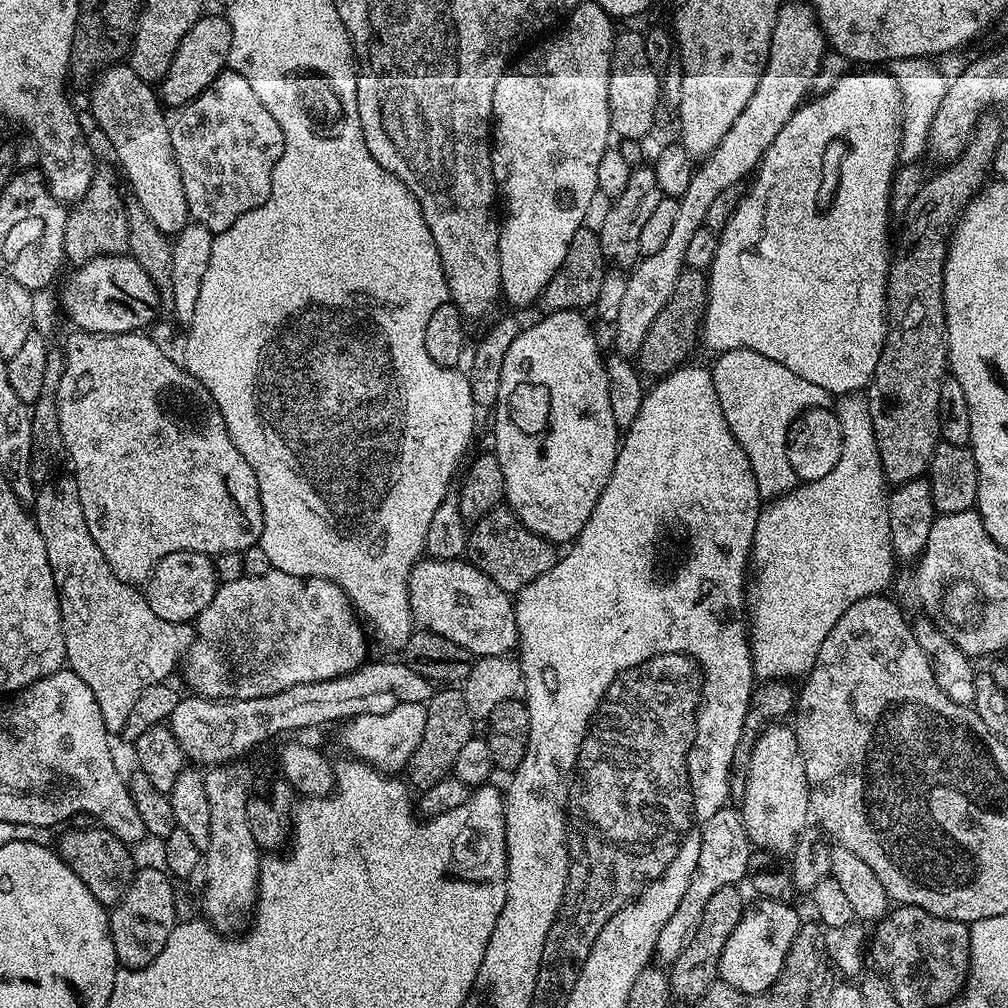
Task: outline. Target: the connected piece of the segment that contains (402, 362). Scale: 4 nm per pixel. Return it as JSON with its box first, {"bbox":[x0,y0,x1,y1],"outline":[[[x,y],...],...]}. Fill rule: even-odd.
{"bbox":[182,110,476,650],"outline":[[[350,110],[348,126],[354,126],[354,132],[350,134],[354,138],[354,152],[350,150],[350,158],[346,154],[346,176],[328,176],[328,184],[322,184],[320,180],[314,178],[314,172],[296,172],[296,168],[292,168],[292,166],[274,166],[272,192],[268,196],[267,204],[242,214],[242,218],[238,218],[238,222],[234,222],[234,226],[230,226],[230,230],[213,235],[212,245],[210,246],[210,266],[206,266],[206,278],[202,278],[202,290],[198,294],[197,304],[194,305],[194,318],[186,328],[188,341],[184,344],[182,364],[193,378],[198,382],[202,382],[202,386],[206,386],[206,390],[212,395],[217,406],[220,407],[220,413],[226,422],[226,430],[230,434],[234,446],[238,446],[242,458],[246,458],[246,462],[250,462],[250,466],[258,478],[262,510],[264,511],[264,529],[260,535],[259,544],[262,546],[262,550],[266,550],[266,555],[270,557],[272,569],[282,574],[294,574],[302,578],[322,578],[334,582],[347,594],[349,602],[351,602],[357,613],[365,621],[368,619],[372,623],[373,629],[371,628],[371,631],[374,636],[374,631],[376,631],[377,638],[386,647],[400,650],[405,647],[409,636],[414,631],[408,579],[411,576],[412,568],[425,555],[426,534],[430,530],[430,522],[433,521],[434,512],[450,494],[448,483],[451,482],[456,467],[458,467],[458,472],[461,467],[460,459],[467,454],[468,447],[472,444],[472,435],[476,432],[476,396],[472,393],[471,382],[460,373],[460,370],[438,366],[438,362],[434,362],[434,358],[430,358],[426,354],[426,322],[430,322],[430,314],[434,314],[434,310],[438,310],[438,306],[449,303],[448,280],[444,276],[444,267],[440,261],[438,246],[434,246],[434,234],[430,234],[430,226],[426,226],[426,218],[420,213],[420,207],[415,204],[410,190],[404,186],[404,183],[396,179],[394,174],[380,169],[378,162],[374,162],[370,150],[366,150],[366,146],[362,146],[362,144],[366,144],[366,138],[362,134],[362,127],[357,127],[358,122],[359,118],[356,117],[355,111]],[[368,168],[374,168],[374,176],[368,176]]]}

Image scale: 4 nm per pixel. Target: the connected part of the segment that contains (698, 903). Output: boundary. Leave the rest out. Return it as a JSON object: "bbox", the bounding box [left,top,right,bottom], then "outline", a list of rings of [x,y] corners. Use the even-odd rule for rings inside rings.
{"bbox":[654,806,754,966],"outline":[[[732,806],[717,810],[714,818],[710,818],[710,822],[706,822],[706,826],[700,832],[698,866],[690,878],[690,886],[686,894],[682,894],[682,902],[678,902],[678,910],[670,914],[666,926],[662,926],[658,934],[654,956],[661,965],[671,966],[678,958],[678,954],[686,950],[686,942],[690,942],[694,930],[698,930],[698,922],[702,918],[702,910],[706,910],[706,902],[710,902],[710,894],[722,890],[722,886],[739,885],[740,879],[743,876],[745,879],[749,875],[748,859],[751,858],[752,852],[754,853],[754,848],[746,834],[744,818],[739,811]]]}

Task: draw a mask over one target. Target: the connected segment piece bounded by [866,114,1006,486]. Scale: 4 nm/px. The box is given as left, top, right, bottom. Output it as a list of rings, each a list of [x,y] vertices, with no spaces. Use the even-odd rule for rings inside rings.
[[[985,114],[976,123],[972,141],[954,161],[945,163],[941,172],[925,179],[922,190],[914,194],[902,217],[904,223],[904,253],[897,255],[888,266],[888,333],[872,382],[866,389],[870,418],[874,422],[874,438],[882,458],[885,481],[895,486],[921,479],[928,471],[928,463],[936,445],[941,443],[938,426],[938,390],[948,372],[948,331],[944,317],[944,267],[952,239],[952,230],[964,214],[964,207],[984,187],[992,172],[992,159],[1006,132],[996,114]]]

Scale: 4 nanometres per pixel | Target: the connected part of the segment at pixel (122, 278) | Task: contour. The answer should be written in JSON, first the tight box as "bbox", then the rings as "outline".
{"bbox":[60,254,162,334],"outline":[[[128,254],[119,256],[95,256],[75,269],[76,273],[64,284],[60,292],[60,304],[64,312],[76,323],[81,332],[97,332],[98,334],[122,334],[147,329],[147,324],[156,320],[156,311],[160,308],[162,293],[151,281],[146,271]]]}

